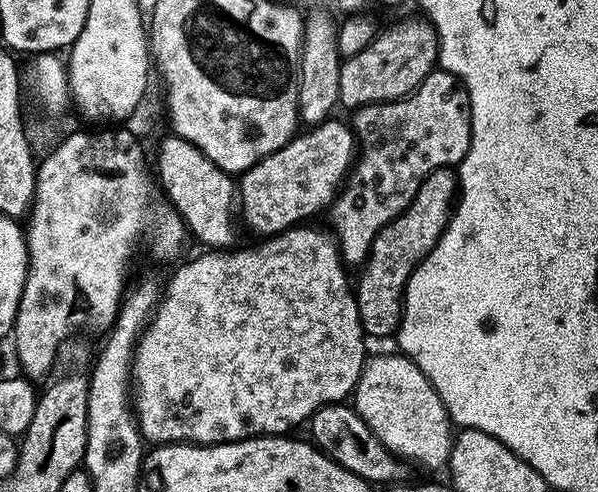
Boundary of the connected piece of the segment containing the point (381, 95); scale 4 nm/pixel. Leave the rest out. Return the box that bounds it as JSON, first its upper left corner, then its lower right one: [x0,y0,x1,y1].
[339,17,439,109]

